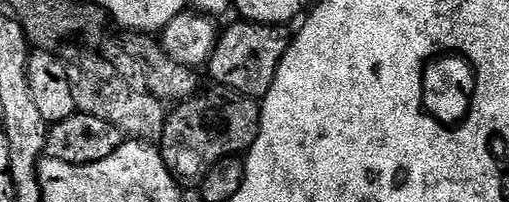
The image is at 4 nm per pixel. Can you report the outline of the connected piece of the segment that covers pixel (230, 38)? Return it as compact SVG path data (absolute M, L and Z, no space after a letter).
M234 20L230 27L221 31L216 48L208 63L208 71L219 87L247 94L261 100L266 97L276 80L276 72L284 60L292 41L286 26L263 26L256 22Z

